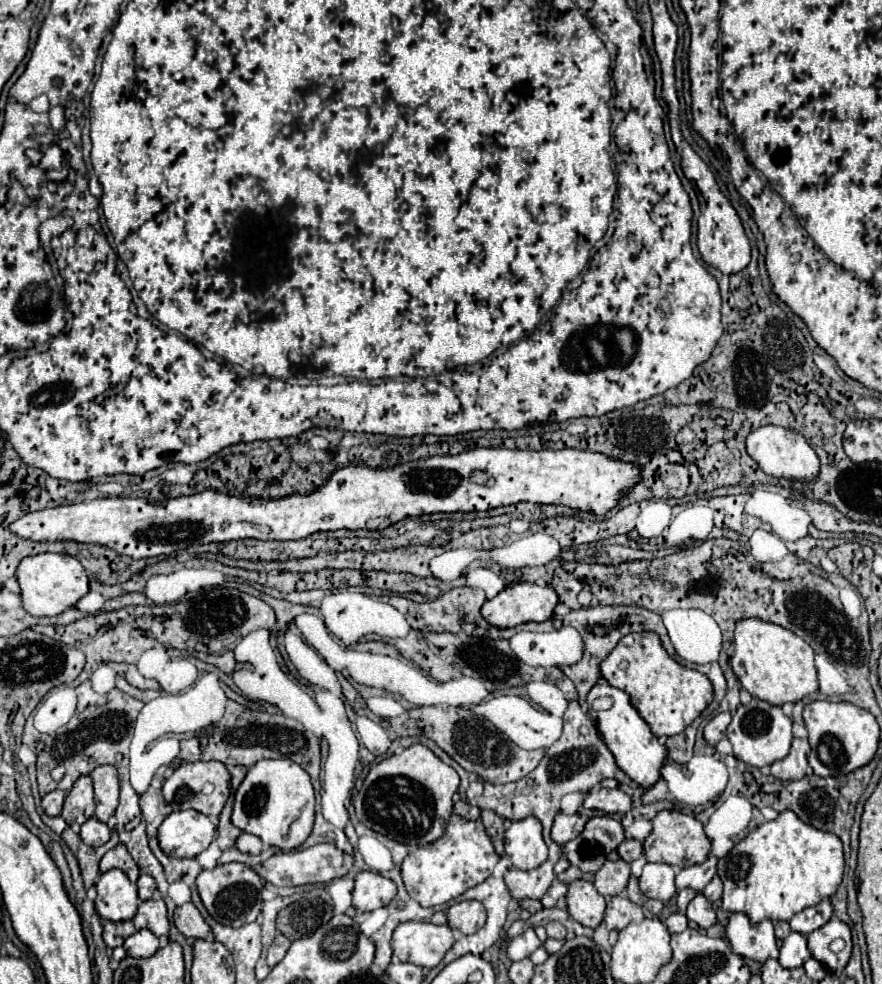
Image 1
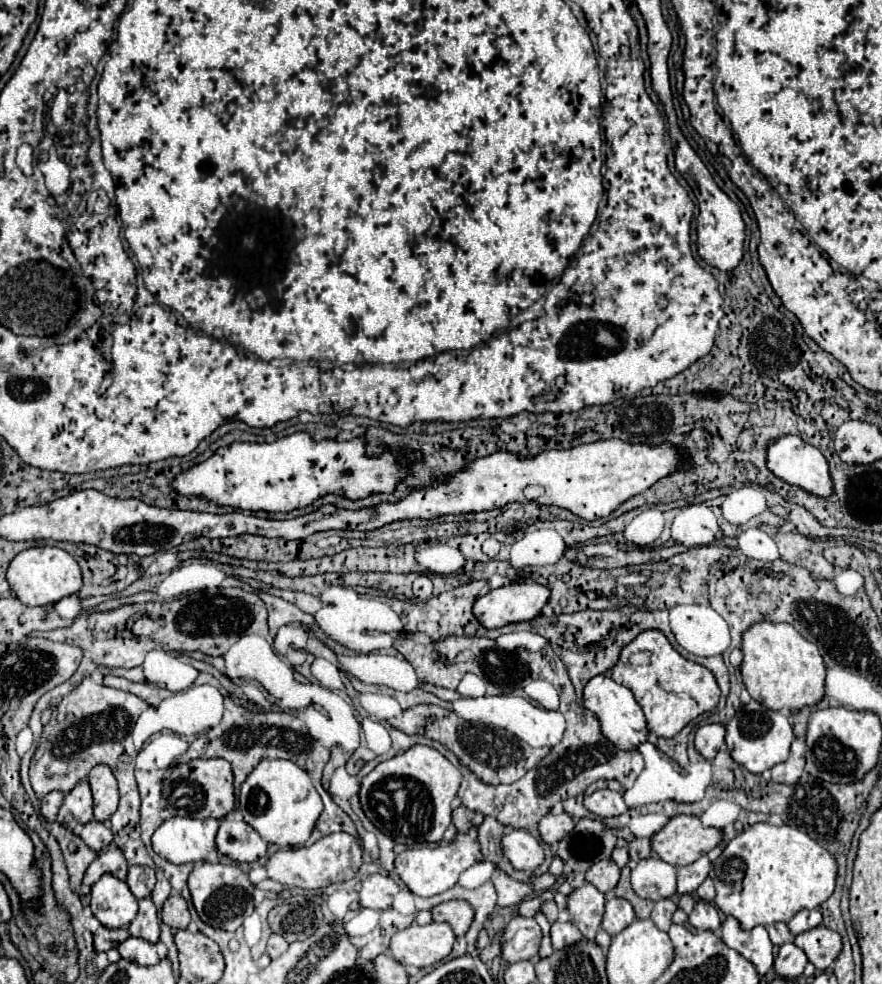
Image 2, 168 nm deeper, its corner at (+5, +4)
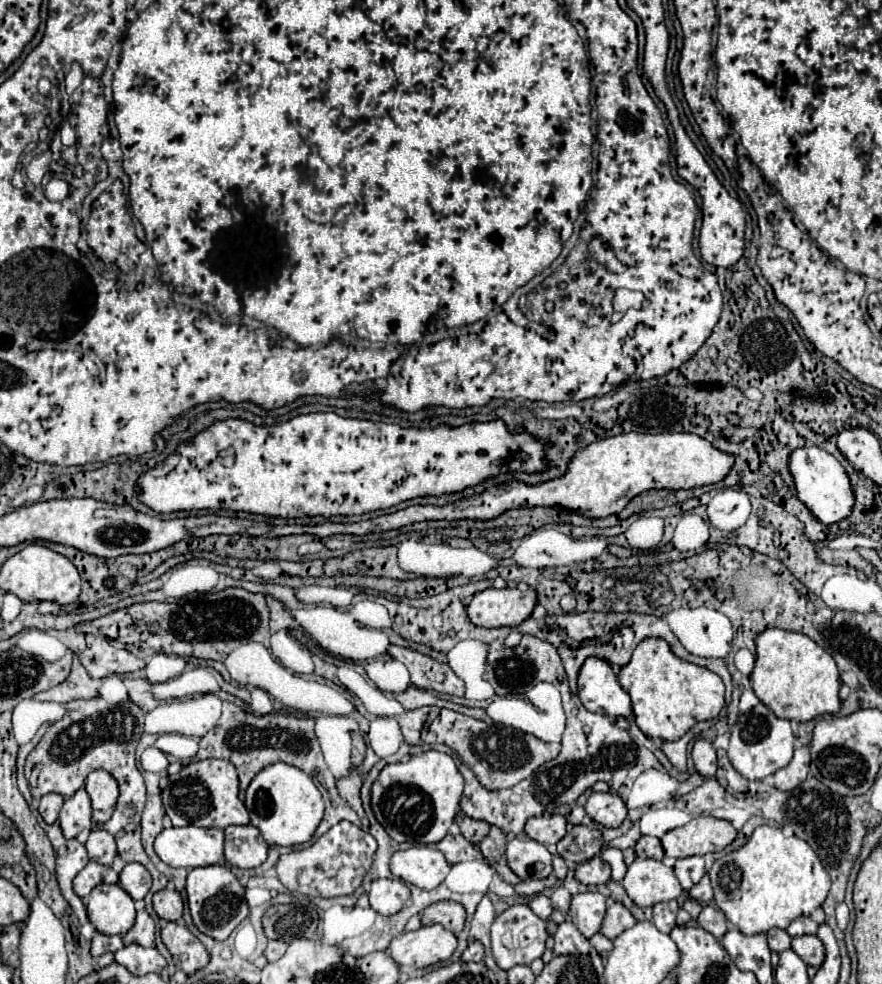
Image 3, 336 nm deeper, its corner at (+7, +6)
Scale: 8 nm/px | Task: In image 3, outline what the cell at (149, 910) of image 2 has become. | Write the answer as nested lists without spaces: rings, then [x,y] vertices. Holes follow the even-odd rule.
[[[139,910],[137,920],[135,920],[133,928],[123,936],[123,942],[125,942],[125,946],[139,944],[139,946],[147,948],[147,946],[153,946],[153,938],[155,938],[155,922],[145,910]]]

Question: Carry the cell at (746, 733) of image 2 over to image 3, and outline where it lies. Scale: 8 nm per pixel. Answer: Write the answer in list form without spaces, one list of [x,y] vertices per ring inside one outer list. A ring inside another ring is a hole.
[[[759,704],[751,712],[739,716],[731,732],[731,744],[727,754],[733,768],[739,774],[743,774],[749,780],[763,780],[765,776],[785,768],[791,762],[793,746],[795,746],[795,738],[789,720],[777,718],[765,704]]]

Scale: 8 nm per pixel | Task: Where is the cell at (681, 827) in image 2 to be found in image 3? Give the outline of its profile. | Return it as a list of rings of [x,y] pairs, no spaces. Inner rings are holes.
[[[699,816],[689,824],[667,832],[661,842],[665,848],[665,856],[671,858],[687,858],[695,854],[719,852],[729,846],[737,838],[737,830],[729,820],[715,816]]]

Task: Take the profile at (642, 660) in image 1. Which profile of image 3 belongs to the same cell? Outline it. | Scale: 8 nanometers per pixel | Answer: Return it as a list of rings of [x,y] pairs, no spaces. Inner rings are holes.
[[[645,638],[635,648],[631,662],[627,666],[623,666],[621,672],[619,672],[619,684],[631,696],[635,724],[649,738],[661,738],[661,740],[669,740],[669,742],[671,740],[679,740],[697,722],[717,718],[717,714],[725,706],[725,686],[723,686],[723,680],[715,672],[711,672],[707,668],[695,666],[691,662],[685,662],[685,660],[677,658],[671,652],[669,644],[665,644],[665,640],[657,640],[657,638]]]

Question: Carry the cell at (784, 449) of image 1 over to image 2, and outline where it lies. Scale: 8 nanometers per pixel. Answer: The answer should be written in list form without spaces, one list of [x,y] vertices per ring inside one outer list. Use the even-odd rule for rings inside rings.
[[[785,434],[775,438],[775,442],[771,446],[767,446],[767,468],[781,480],[799,486],[811,494],[817,496],[829,496],[833,486],[831,486],[831,476],[829,476],[829,468],[827,468],[827,460],[825,456],[811,444],[807,444],[801,436],[793,436],[793,434]]]

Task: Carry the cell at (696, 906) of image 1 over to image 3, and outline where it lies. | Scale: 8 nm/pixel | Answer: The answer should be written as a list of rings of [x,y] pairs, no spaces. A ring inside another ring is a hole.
[[[703,906],[699,918],[697,918],[697,924],[701,928],[705,928],[707,932],[711,932],[717,940],[721,940],[727,932],[727,920],[723,916],[721,910],[717,910],[715,906]]]

